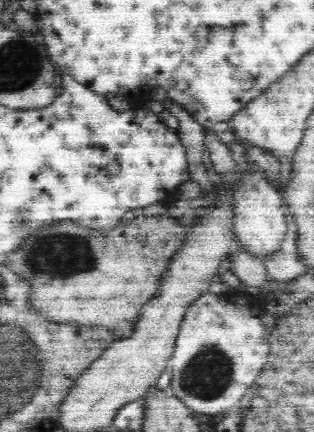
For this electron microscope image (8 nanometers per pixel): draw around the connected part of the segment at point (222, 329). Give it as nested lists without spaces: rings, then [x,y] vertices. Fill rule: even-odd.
[[[210,291],[196,299],[189,307],[180,324],[175,350],[170,359],[171,391],[176,397],[193,408],[195,413],[215,415],[230,412],[237,408],[243,396],[253,388],[253,383],[261,375],[261,369],[270,356],[269,339],[265,339],[265,329],[261,323],[263,309],[253,297],[242,297],[229,292],[229,297],[217,297]]]

